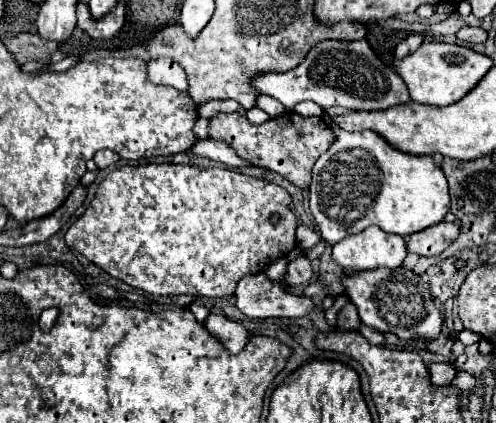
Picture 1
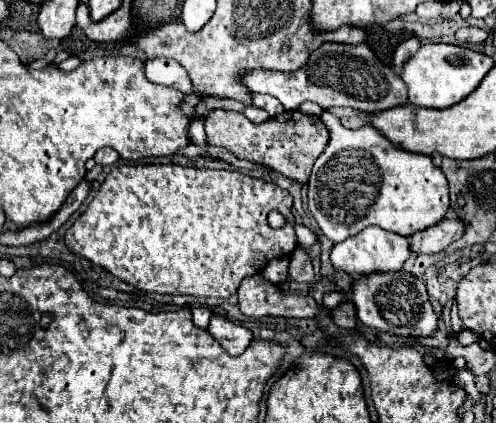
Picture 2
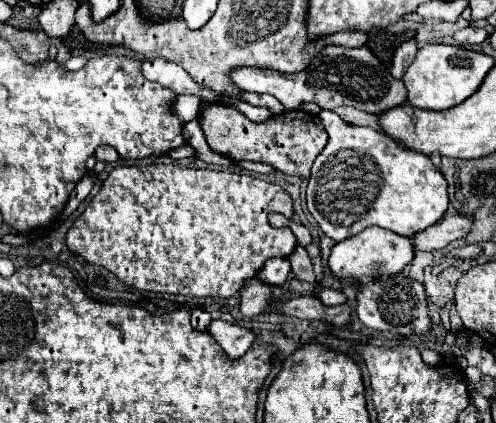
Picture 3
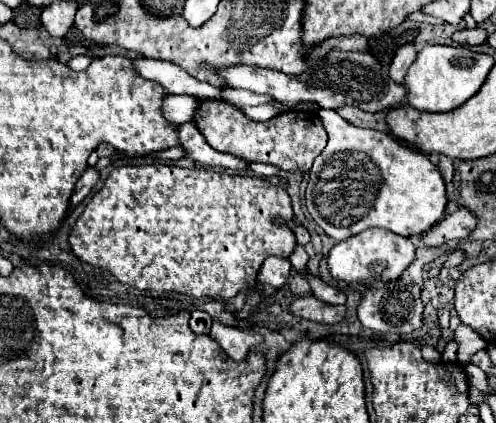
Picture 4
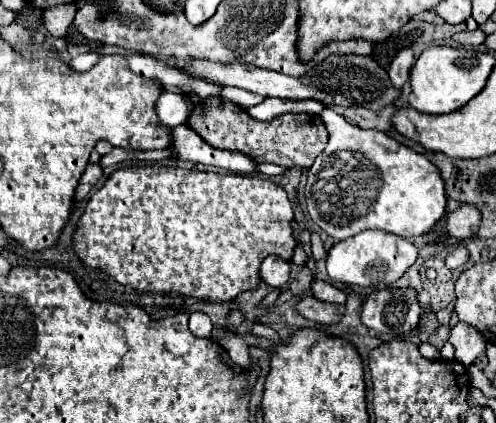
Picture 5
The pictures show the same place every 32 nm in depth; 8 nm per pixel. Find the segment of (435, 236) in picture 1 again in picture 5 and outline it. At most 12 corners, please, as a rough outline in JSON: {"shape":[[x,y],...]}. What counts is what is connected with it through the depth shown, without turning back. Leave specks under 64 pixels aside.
{"shape":[[462,204],[436,236],[466,240],[480,226],[480,212]]}

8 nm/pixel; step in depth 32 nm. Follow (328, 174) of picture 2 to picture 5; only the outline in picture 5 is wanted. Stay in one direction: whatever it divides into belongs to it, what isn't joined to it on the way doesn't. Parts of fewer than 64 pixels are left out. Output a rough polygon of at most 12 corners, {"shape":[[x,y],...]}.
{"shape":[[332,108],[306,208],[332,238],[428,234],[440,170]]}

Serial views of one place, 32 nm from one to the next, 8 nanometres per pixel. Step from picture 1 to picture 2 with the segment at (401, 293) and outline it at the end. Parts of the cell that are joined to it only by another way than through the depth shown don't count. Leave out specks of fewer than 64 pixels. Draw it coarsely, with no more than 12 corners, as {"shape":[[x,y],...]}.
{"shape":[[410,272],[352,280],[358,320],[404,338],[432,336],[438,314]]}

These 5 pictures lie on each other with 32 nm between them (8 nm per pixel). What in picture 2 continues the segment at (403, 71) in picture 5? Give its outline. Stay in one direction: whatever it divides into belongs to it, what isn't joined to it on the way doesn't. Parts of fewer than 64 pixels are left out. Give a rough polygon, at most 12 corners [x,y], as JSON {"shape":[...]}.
{"shape":[[418,36],[404,40],[394,52],[394,72],[402,66],[418,48]]}

